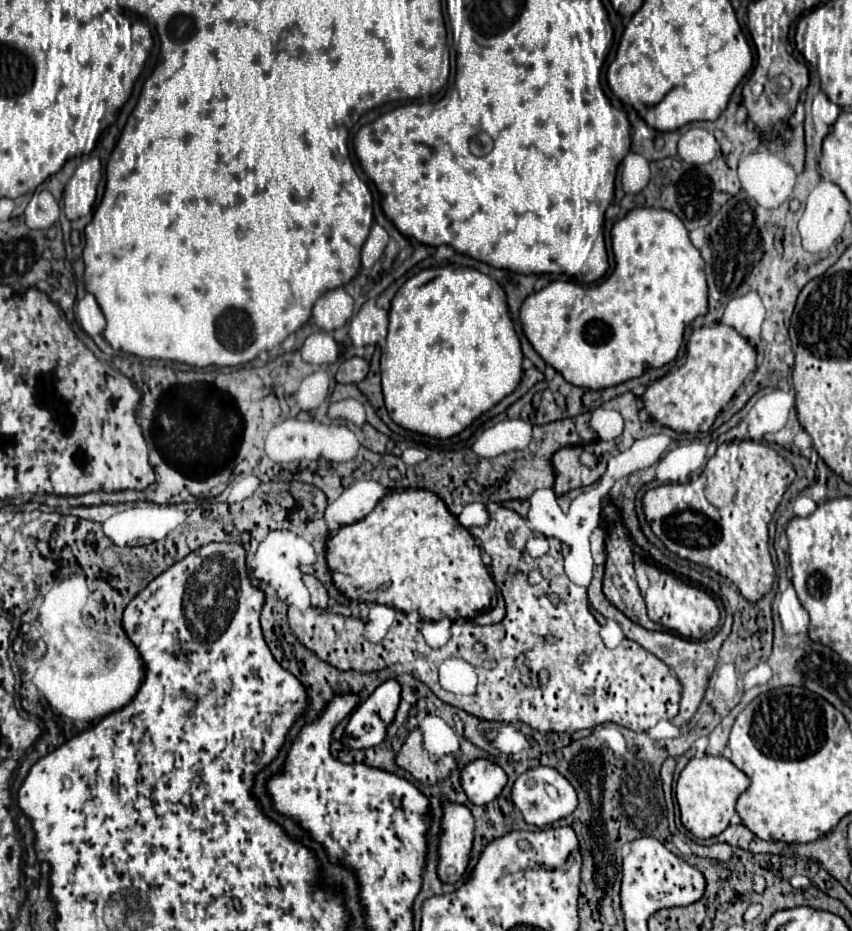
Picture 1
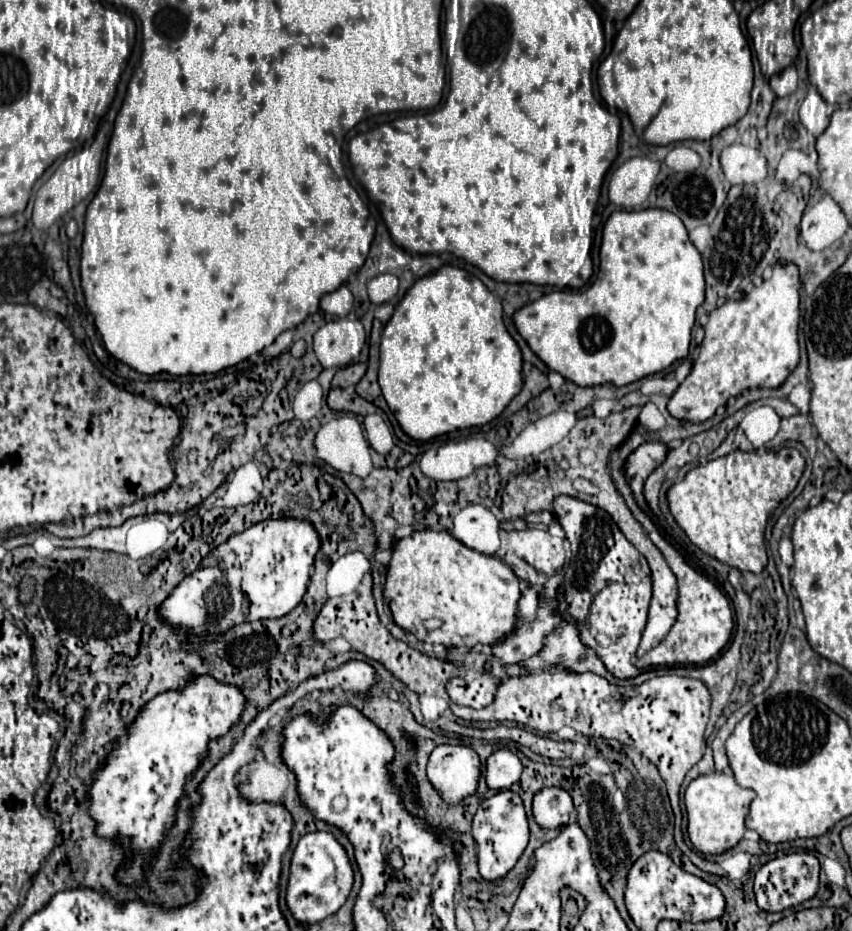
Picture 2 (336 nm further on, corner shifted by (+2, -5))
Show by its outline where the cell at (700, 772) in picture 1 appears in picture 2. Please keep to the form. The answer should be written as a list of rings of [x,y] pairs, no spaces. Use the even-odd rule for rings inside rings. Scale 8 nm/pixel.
[[[721,771],[699,775],[685,789],[685,807],[687,807],[687,833],[693,847],[703,855],[719,855],[731,847],[735,847],[745,833],[745,815],[749,813],[749,805],[755,799],[751,789],[743,789],[737,785],[733,775],[725,775]]]

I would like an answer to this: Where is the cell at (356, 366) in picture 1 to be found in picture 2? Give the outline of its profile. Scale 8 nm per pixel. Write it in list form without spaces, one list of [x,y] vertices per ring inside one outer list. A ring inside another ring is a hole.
[[[353,363],[353,365],[347,365],[343,369],[339,369],[333,377],[333,387],[351,387],[351,385],[357,385],[359,379],[365,375],[365,369],[367,365],[365,363]]]

